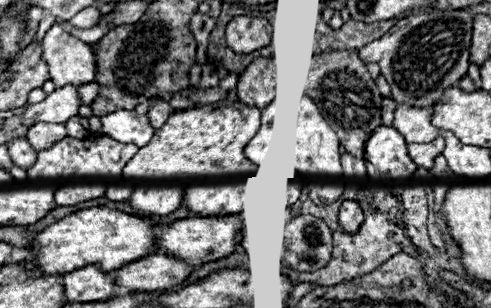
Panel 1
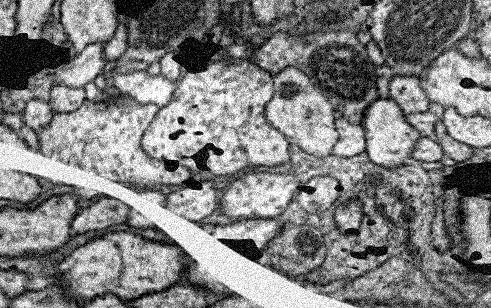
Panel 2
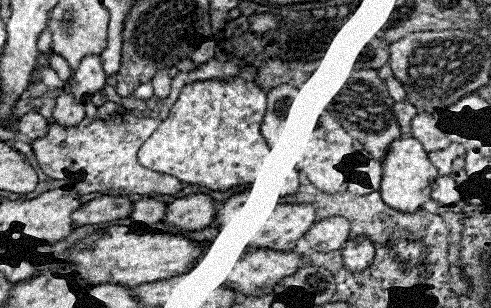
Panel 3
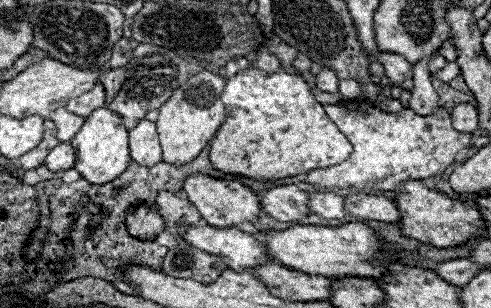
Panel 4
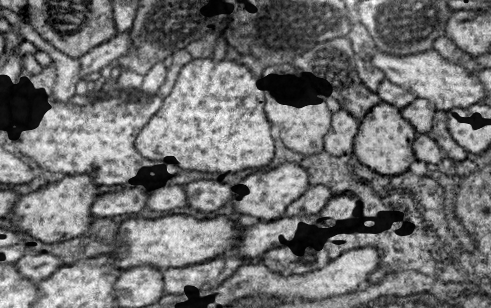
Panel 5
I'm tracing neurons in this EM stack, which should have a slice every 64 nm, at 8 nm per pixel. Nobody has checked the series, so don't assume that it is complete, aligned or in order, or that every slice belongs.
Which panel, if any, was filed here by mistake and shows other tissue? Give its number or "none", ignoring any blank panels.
none

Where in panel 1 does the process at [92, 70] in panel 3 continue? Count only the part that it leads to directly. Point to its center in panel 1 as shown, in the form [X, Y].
[66, 102]

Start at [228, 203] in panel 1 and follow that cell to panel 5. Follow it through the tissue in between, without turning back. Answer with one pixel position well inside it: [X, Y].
[267, 195]

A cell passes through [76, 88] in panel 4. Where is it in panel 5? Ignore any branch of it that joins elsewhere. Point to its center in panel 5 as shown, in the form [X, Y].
[427, 75]

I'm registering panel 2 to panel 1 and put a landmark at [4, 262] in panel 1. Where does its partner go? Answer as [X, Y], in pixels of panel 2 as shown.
[14, 293]

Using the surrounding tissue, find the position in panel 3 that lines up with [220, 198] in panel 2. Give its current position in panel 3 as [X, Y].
[210, 214]

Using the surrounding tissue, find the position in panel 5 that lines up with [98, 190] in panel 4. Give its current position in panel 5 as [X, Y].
[387, 183]

